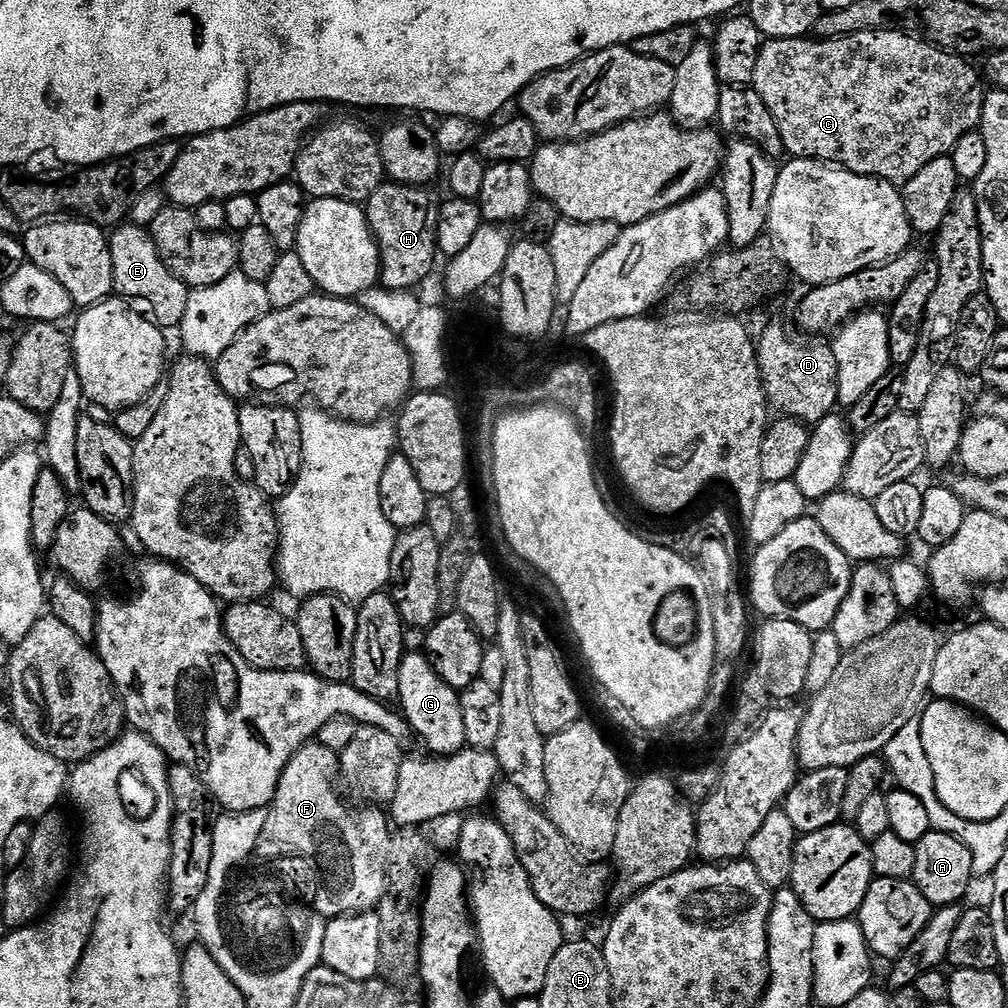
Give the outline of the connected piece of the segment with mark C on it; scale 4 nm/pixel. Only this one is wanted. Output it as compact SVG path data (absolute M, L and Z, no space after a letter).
M883 28L877 32L859 32L849 36L839 36L833 40L819 38L782 38L781 40L765 39L760 46L758 66L754 87L762 94L762 102L770 106L770 114L774 114L774 122L778 122L778 134L782 134L784 151L789 157L797 160L822 160L833 166L847 168L849 172L857 172L863 176L876 176L879 180L888 180L891 184L903 186L922 166L934 162L934 158L947 156L966 134L977 131L982 118L984 105L985 81L971 68L969 61L955 52L937 48L935 44L921 38L919 35L903 30Z

